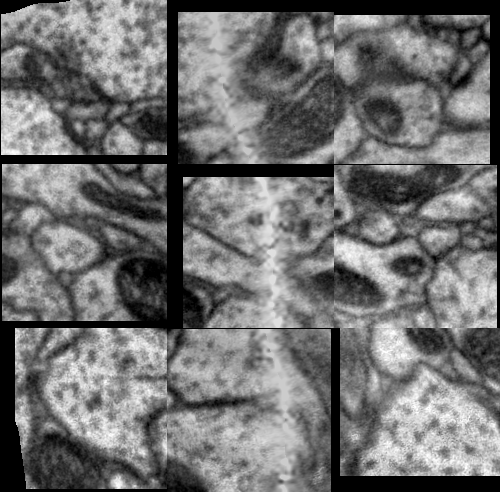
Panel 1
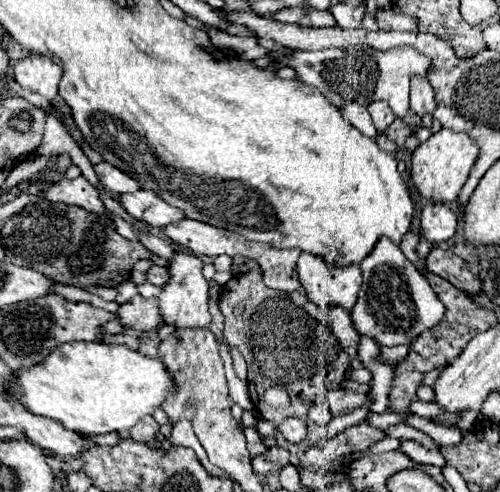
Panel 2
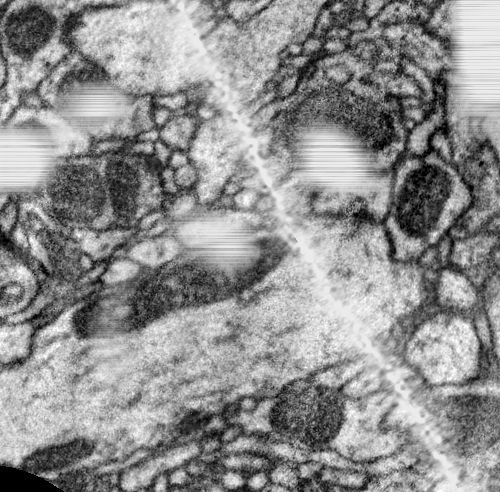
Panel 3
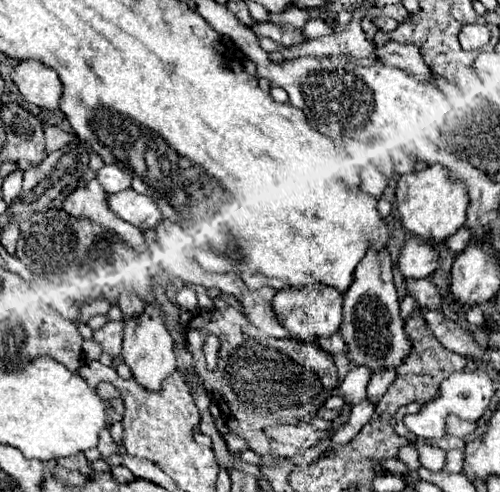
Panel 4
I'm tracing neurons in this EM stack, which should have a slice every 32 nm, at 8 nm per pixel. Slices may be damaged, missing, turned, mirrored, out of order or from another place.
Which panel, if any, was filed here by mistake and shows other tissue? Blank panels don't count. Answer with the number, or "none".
1

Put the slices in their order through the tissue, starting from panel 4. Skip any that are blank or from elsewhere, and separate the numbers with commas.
4, 3, 2

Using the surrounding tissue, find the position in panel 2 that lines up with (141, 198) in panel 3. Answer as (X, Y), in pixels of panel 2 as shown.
(113, 249)

